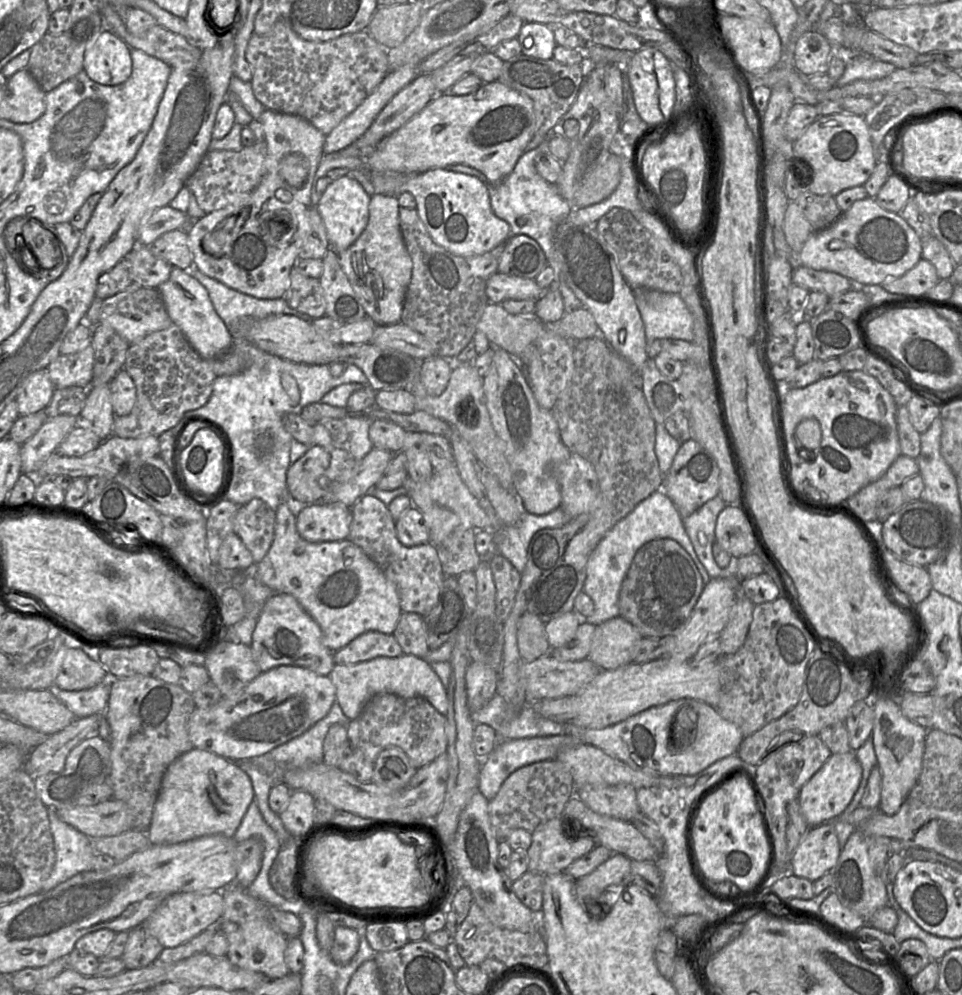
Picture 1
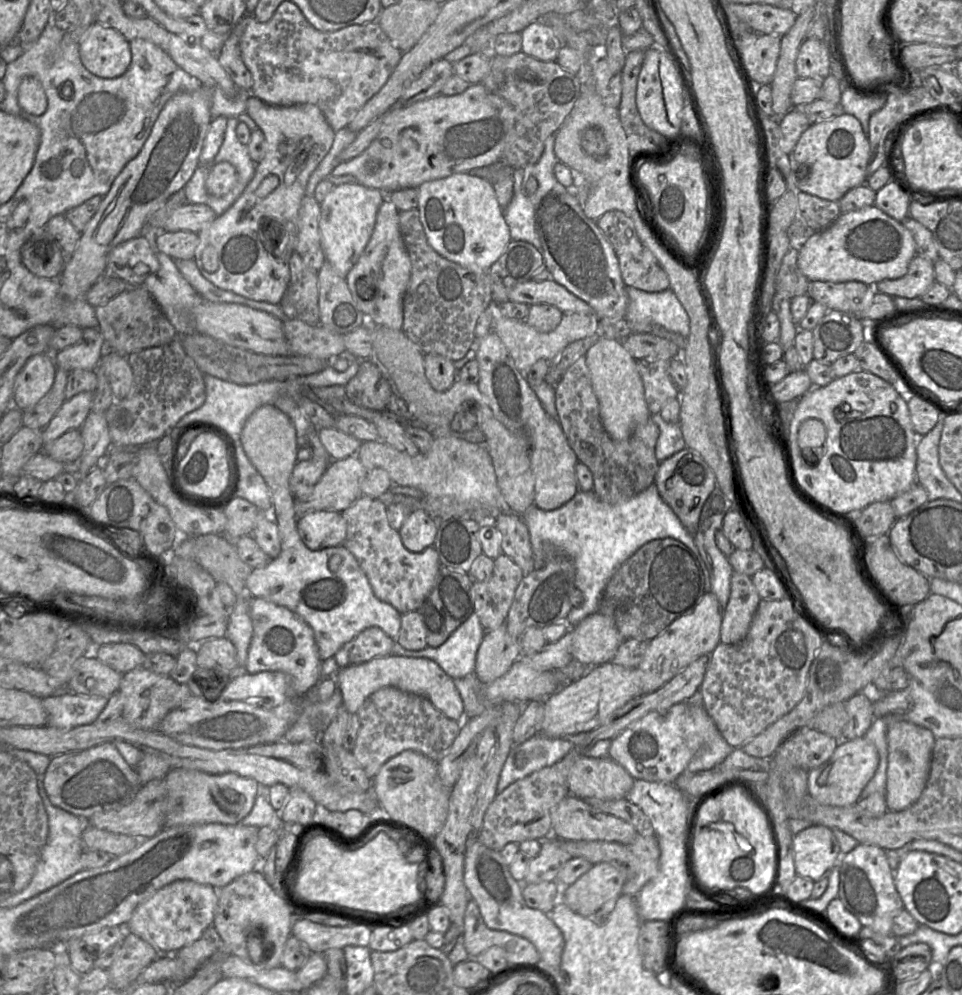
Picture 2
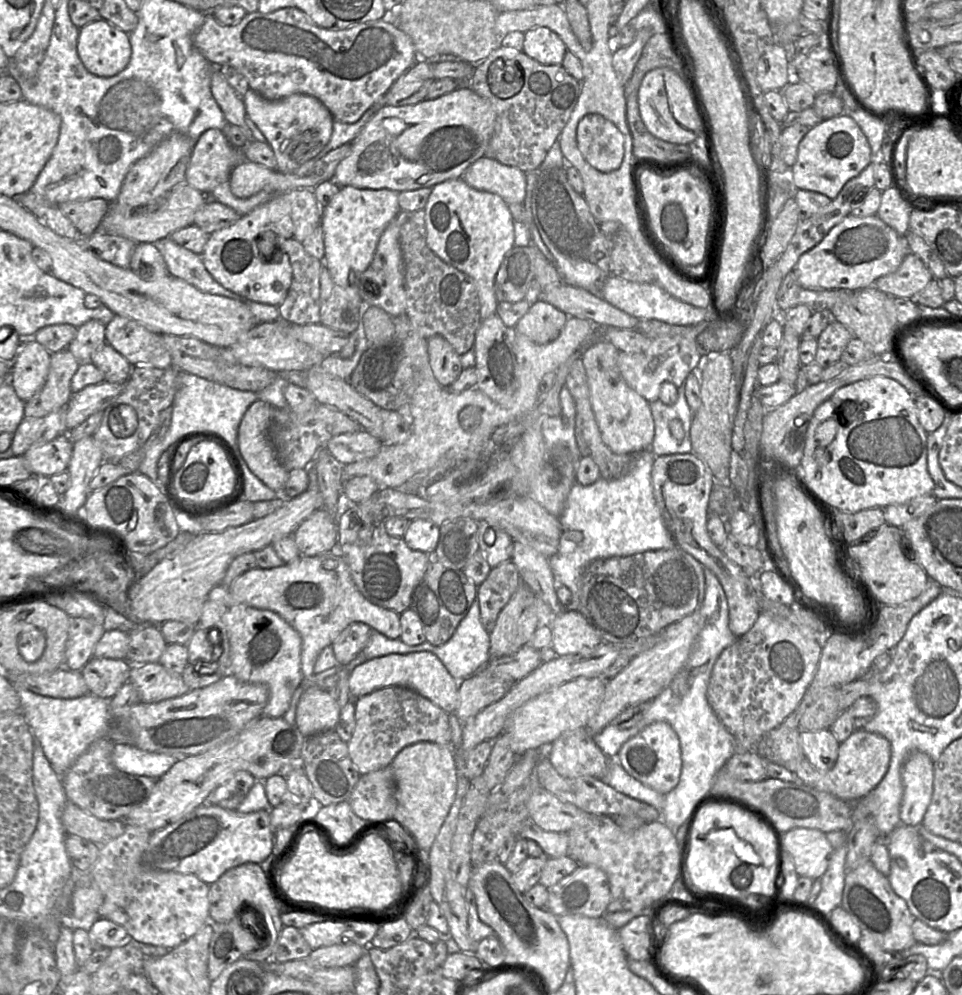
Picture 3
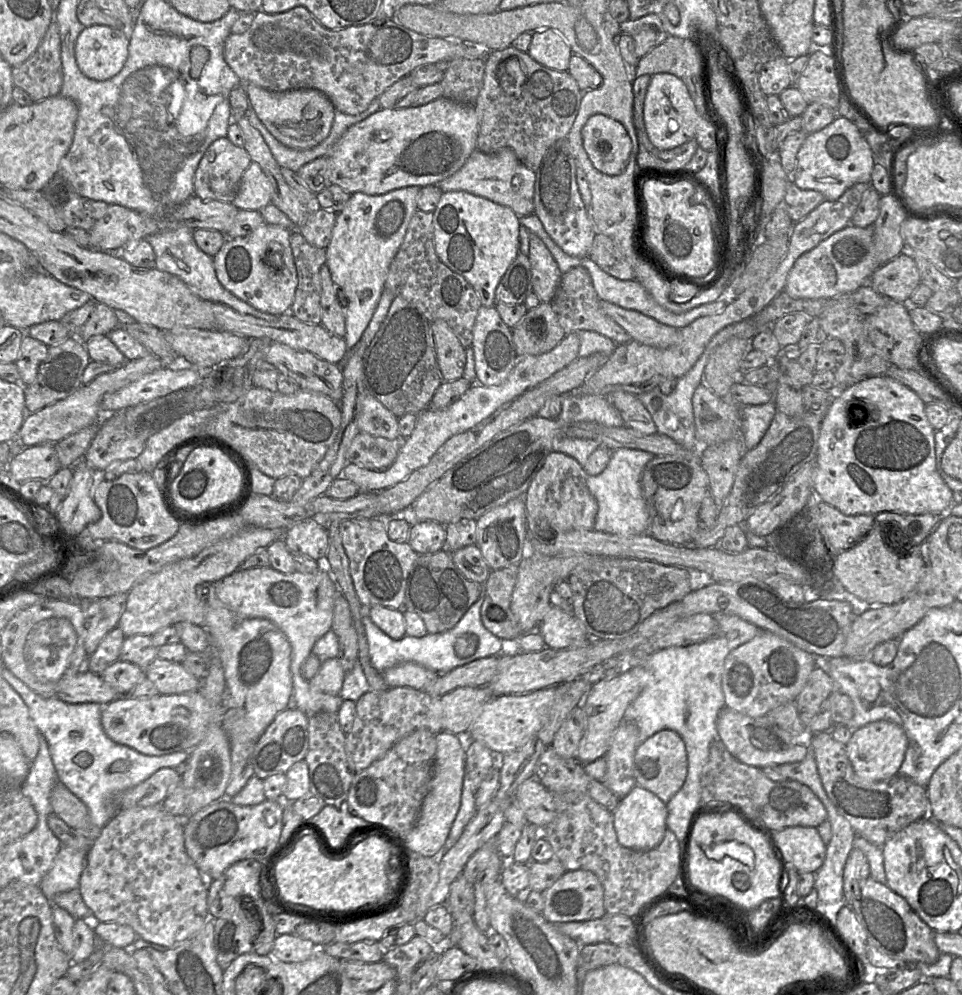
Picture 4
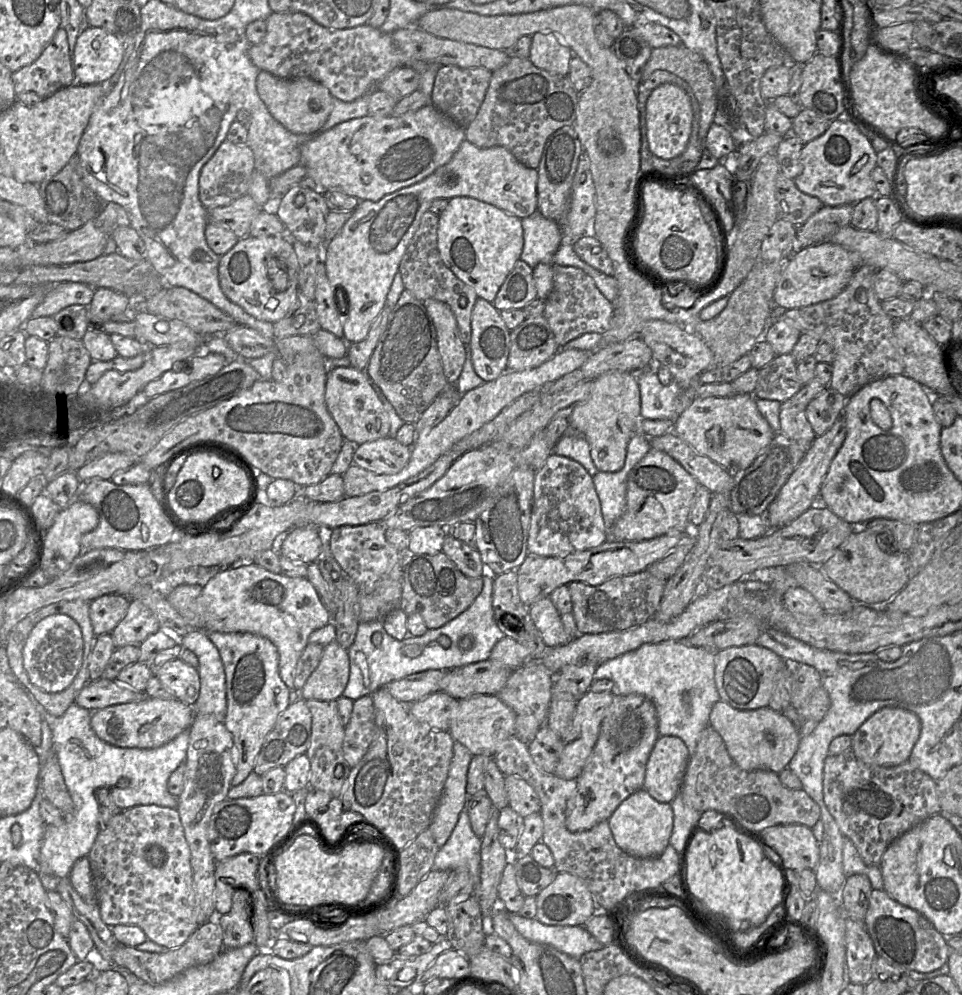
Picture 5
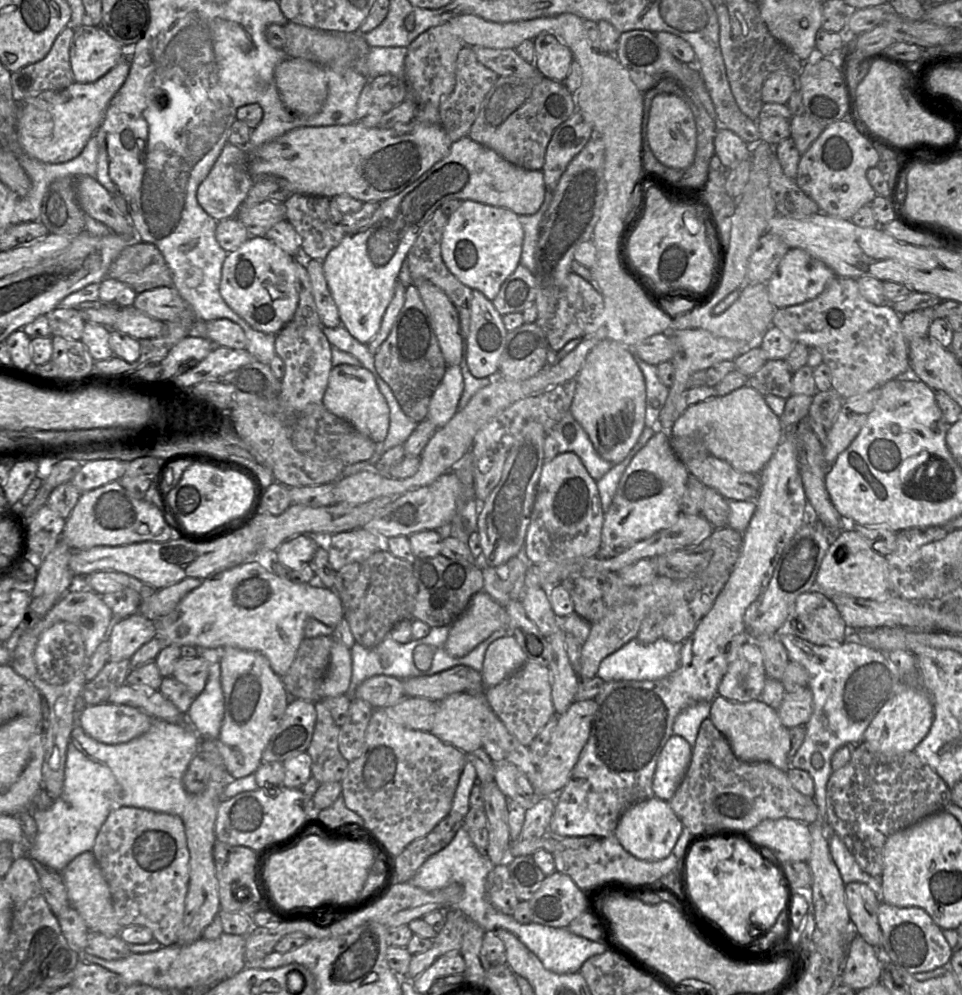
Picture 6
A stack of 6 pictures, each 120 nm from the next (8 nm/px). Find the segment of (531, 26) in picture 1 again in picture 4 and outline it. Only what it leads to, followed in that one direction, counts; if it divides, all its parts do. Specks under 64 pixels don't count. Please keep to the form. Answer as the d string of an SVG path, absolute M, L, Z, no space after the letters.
M551 28L537 29L530 31L532 40L528 54L538 63L558 71L568 71L572 50L566 39L557 31Z

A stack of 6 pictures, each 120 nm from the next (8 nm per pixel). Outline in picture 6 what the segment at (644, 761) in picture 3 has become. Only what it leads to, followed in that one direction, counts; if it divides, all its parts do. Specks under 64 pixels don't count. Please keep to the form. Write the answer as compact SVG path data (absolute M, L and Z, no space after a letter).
M672 735L658 757L652 781L656 798L670 801L689 767L692 748L681 736Z

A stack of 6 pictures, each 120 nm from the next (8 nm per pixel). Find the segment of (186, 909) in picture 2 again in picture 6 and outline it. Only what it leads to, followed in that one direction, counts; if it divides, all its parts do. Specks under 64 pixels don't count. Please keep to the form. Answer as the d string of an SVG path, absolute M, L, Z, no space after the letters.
M120 807L102 825L92 852L109 885L119 924L146 926L161 945L176 944L190 881L190 853L182 818L143 808Z

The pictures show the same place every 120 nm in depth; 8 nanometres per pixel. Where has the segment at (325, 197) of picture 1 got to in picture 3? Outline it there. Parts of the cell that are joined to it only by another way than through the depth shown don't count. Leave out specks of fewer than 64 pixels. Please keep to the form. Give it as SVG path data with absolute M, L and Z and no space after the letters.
M343 186L322 209L324 265L328 268L334 283L347 292L349 299L356 306L364 306L358 288L359 276L370 266L382 233L402 211L398 195L399 192L390 189Z

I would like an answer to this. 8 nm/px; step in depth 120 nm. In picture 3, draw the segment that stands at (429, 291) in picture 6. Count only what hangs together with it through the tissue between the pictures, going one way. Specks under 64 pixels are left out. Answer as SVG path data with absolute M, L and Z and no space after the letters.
M434 335L428 339L427 351L437 382L448 388L463 370L460 355L441 335Z

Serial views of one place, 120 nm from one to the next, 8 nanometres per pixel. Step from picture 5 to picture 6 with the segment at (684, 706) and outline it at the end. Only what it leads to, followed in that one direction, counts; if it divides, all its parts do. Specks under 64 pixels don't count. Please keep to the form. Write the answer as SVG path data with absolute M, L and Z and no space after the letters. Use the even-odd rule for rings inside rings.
M664 637L648 644L633 638L601 661L596 677L601 678L605 683L619 680L652 681L662 679L679 667L680 651L681 644L670 642ZM700 701L684 710L676 717L673 734L683 737L693 748L703 720L709 718L712 701Z

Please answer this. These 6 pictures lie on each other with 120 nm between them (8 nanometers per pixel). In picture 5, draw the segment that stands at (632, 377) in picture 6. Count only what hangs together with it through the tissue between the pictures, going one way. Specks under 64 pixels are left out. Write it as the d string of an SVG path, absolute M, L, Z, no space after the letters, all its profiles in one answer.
M611 370L596 377L587 400L577 405L568 421L570 427L583 435L590 445L590 454L598 471L616 472L625 462L627 446L635 433L640 432L641 400L638 378L631 372Z

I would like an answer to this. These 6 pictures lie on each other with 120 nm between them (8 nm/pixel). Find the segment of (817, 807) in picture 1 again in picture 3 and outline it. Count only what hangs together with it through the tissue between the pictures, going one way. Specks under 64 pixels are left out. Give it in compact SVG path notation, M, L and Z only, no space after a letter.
M856 729L844 742L840 743L835 765L828 772L818 771L806 758L796 768L795 773L805 785L827 792L846 802L856 802L872 791L888 771L891 757L890 742L877 733Z

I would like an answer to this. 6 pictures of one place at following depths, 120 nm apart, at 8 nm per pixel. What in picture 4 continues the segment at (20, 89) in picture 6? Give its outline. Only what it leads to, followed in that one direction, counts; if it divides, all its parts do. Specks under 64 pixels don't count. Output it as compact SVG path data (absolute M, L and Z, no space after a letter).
M53 20L37 50L22 64L12 68L13 84L39 102L59 95L63 84L61 40Z

